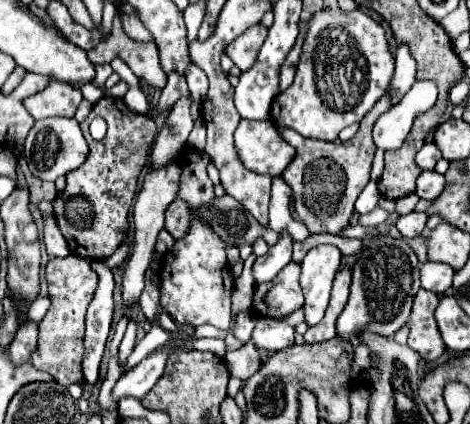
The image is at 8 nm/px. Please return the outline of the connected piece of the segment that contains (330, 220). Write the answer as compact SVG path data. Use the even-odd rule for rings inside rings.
M386 92L374 108L362 118L356 136L348 142L324 142L324 140L306 140L292 130L282 130L280 134L288 144L296 148L296 158L282 172L284 182L292 188L292 202L298 218L306 224L310 234L340 234L354 214L354 202L370 180L372 158L376 152L376 144L372 140L372 126L380 114L392 108L390 94Z

